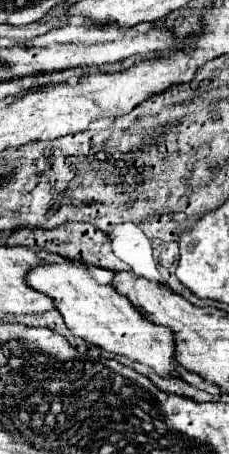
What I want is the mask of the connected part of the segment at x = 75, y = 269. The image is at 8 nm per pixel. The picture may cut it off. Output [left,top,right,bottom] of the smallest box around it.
[26,262,176,378]

